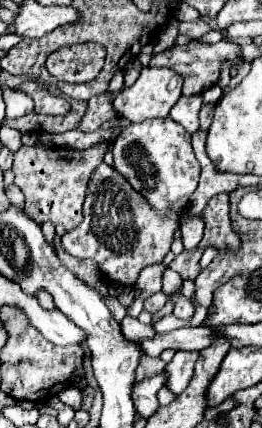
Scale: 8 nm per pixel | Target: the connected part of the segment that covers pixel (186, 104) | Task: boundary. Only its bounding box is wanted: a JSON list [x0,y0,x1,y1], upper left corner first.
[171,96,203,134]

